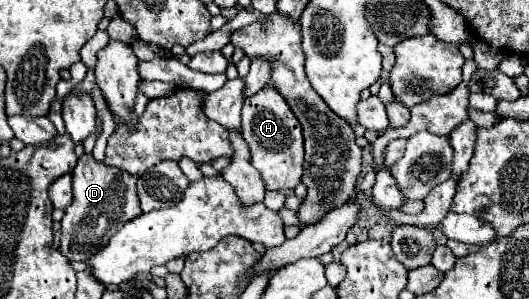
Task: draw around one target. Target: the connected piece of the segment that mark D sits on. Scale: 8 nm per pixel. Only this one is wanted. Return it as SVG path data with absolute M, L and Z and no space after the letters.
M83 153L73 171L73 203L67 207L61 221L61 253L69 261L89 261L109 241L109 233L115 233L119 225L141 215L135 195L137 175L119 167L109 167L97 161L91 153Z

